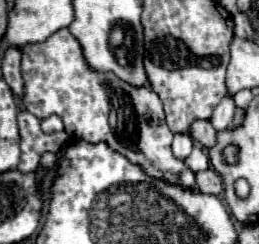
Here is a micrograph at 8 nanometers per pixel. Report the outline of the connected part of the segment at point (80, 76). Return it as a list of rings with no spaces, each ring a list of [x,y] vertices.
[[[68,28],[54,32],[54,36],[44,42],[26,44],[22,48],[22,76],[26,86],[22,104],[36,118],[44,120],[48,114],[58,114],[72,140],[86,140],[90,144],[102,140],[114,152],[138,164],[146,176],[184,190],[194,190],[194,172],[172,156],[170,144],[174,134],[166,126],[158,94],[148,86],[130,88],[130,84],[118,80],[112,72],[90,72],[82,48]]]

